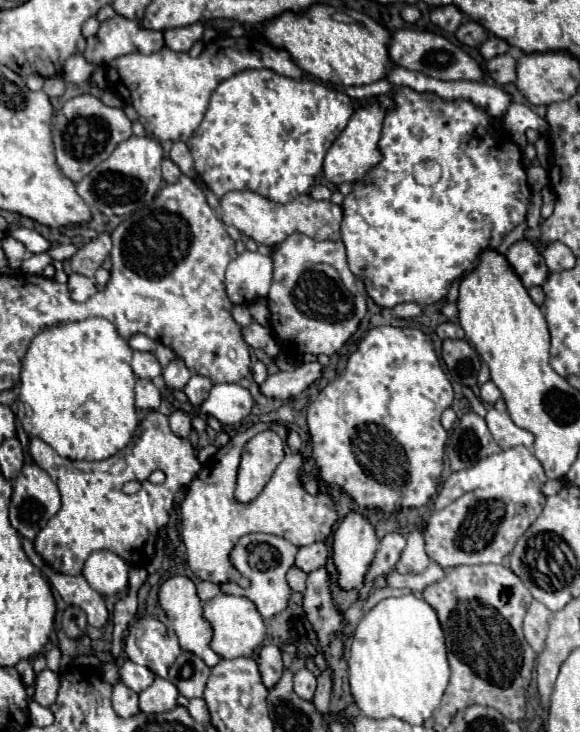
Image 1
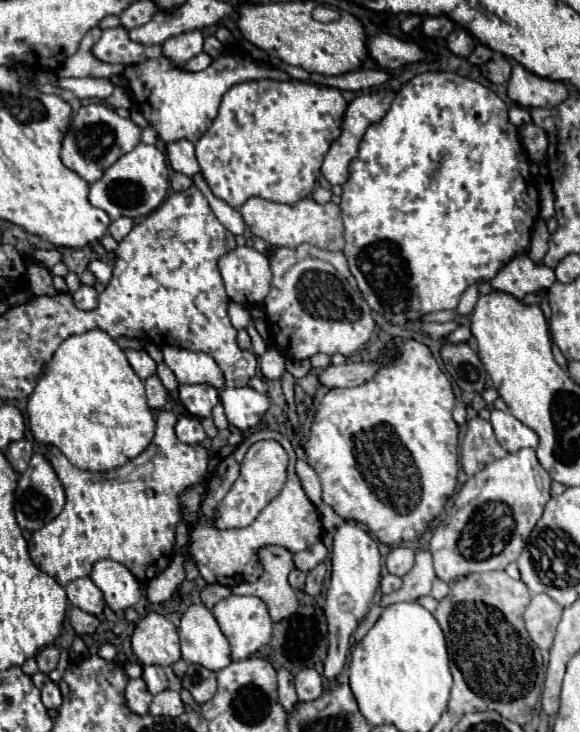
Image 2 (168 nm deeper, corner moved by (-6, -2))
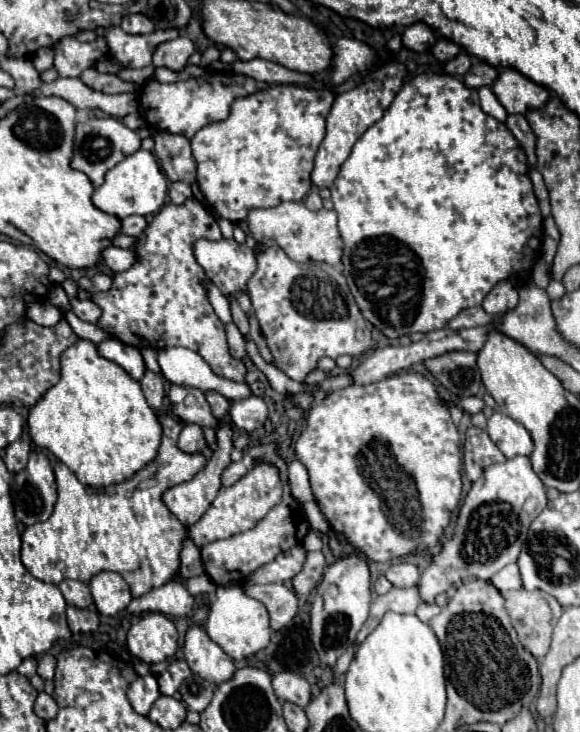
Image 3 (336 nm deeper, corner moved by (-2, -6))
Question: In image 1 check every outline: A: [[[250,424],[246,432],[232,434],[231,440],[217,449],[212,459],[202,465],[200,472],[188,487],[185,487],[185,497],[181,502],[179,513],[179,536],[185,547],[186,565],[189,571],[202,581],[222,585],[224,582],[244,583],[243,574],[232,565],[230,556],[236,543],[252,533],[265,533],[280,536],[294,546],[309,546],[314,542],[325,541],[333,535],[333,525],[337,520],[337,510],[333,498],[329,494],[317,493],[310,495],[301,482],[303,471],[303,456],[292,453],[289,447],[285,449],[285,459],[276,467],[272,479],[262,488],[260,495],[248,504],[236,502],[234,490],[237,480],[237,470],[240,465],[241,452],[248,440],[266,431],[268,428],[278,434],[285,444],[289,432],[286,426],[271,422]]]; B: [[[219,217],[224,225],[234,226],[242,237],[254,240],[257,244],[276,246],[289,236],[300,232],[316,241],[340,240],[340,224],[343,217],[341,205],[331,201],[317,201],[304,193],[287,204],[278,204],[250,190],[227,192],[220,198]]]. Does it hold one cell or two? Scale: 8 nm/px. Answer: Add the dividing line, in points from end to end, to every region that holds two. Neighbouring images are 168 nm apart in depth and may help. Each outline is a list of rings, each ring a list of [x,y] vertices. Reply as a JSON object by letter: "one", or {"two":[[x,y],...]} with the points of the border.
{"A":"one","B":"one"}

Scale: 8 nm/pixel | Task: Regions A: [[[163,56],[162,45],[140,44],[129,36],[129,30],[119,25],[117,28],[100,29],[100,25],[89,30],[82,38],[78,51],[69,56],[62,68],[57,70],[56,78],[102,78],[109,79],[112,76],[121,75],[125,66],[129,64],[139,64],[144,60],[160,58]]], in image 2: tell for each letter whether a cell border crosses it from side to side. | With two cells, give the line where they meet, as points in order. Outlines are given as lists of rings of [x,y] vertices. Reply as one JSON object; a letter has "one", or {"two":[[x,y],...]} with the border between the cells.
{"A":{"two":[[102,30],[91,47],[91,53],[103,61],[125,65]]}}

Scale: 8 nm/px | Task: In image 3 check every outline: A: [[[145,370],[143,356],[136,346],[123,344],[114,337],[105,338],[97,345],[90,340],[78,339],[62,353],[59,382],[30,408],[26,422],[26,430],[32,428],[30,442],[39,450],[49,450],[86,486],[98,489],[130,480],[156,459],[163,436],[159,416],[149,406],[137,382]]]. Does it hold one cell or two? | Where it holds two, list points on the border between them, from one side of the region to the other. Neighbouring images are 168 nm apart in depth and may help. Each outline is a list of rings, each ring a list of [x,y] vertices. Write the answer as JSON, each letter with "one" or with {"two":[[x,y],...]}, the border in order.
{"A":{"two":[[97,345],[96,348],[99,354],[117,363],[132,378],[137,380]]}}

